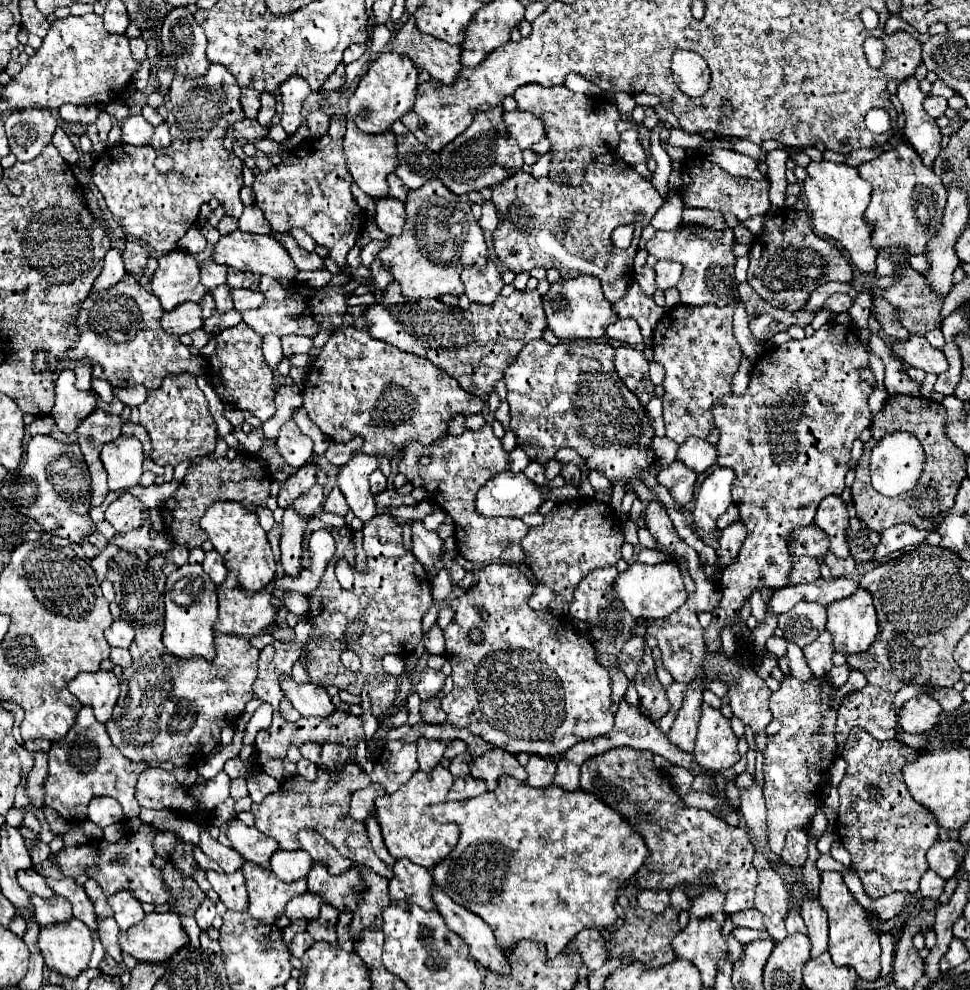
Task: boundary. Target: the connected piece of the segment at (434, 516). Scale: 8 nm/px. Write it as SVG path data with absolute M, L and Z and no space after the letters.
M436 506L434 512L428 514L428 516L422 520L422 524L424 524L426 530L436 530L442 522L444 522L444 510L442 510L440 506Z

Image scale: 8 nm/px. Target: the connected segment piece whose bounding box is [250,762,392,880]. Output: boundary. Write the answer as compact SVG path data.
M348 762L346 770L338 774L338 778L332 782L330 772L318 768L318 776L316 780L306 780L304 776L296 774L290 776L286 780L282 780L280 788L272 794L268 794L264 798L264 802L260 804L252 804L252 814L256 818L256 828L260 832L264 832L266 836L274 838L282 850L300 850L300 842L298 842L298 832L302 828L314 828L318 830L332 846L338 848L338 852L344 858L350 858L354 864L364 864L368 868L372 868L376 874L384 876L384 878L392 878L392 870L384 866L384 862L374 854L372 844L368 840L368 832L366 832L366 824L364 822L356 822L350 818L348 812L348 798L354 790L362 788L364 784L370 784L370 776L366 776L356 762Z

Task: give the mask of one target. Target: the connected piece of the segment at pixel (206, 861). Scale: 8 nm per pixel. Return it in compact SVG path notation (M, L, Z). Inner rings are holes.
M194 845L194 859L203 870L216 870L216 872L223 872L220 866L208 858L200 849L198 845Z

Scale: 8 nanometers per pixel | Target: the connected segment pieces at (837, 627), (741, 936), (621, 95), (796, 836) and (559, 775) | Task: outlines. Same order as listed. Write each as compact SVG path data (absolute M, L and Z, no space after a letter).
M858 588L852 596L826 606L826 630L832 634L834 650L846 656L868 650L878 632L878 618L868 590Z
M734 928L732 934L742 942L742 944L748 944L748 942L754 942L756 938L770 938L768 930L750 930L750 928Z
M618 92L618 102L616 102L620 114L624 114L624 120L632 120L632 110L636 106L634 96L626 94L626 92Z
M794 828L786 836L786 844L784 844L784 850L782 850L782 860L788 866L798 866L800 868L800 866L806 864L806 858L808 858L806 832L800 830L800 828Z
M566 758L558 760L556 778L554 778L554 782L556 782L558 786L562 786L564 790L576 790L576 788L578 788L578 778L580 778L580 766L572 764L572 762L566 760Z

